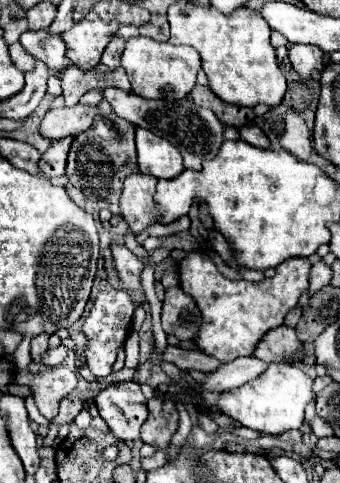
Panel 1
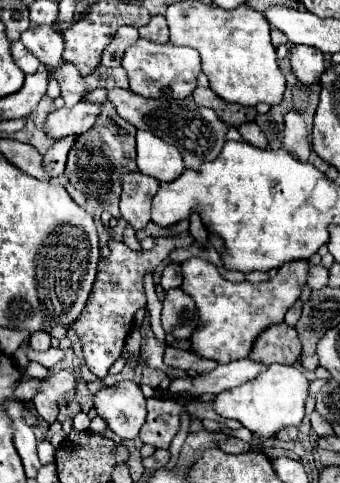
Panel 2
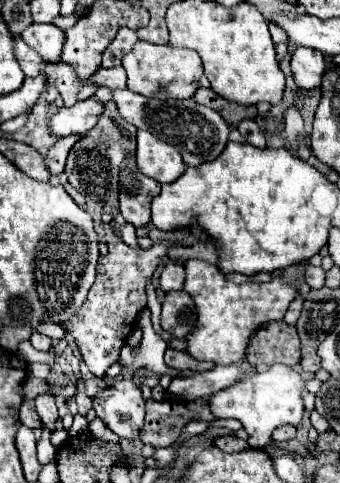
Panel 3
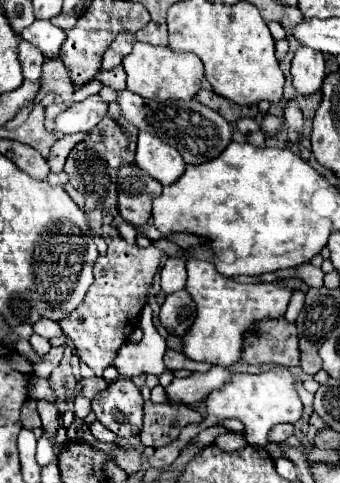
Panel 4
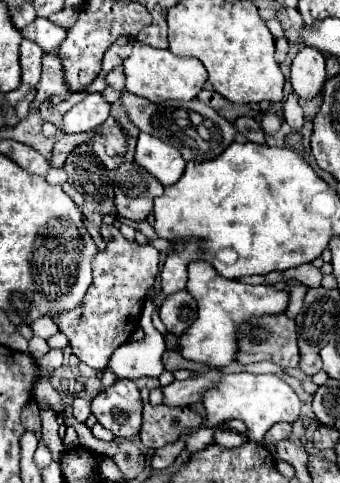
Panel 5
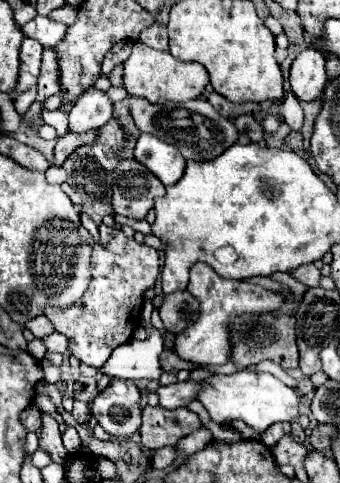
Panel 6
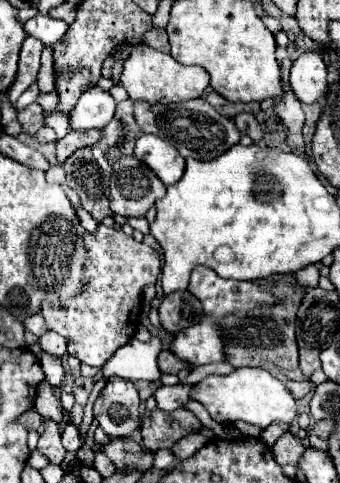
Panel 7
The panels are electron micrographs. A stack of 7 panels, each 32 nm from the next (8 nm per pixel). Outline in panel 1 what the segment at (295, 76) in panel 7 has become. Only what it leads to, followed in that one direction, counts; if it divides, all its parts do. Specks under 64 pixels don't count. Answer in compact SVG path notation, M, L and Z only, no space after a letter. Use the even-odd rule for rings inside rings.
M290 44L288 46L288 58L294 66L294 70L302 78L310 78L314 70L320 70L324 66L324 52L320 48L312 48L308 44Z

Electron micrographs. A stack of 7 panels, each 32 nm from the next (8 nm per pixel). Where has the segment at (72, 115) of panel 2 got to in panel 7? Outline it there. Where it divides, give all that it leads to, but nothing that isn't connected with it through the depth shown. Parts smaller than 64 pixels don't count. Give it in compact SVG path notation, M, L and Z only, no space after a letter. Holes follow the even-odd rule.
M94 86L88 88L74 110L70 112L70 128L72 130L92 130L92 128L104 128L114 118L116 102L114 98L104 92L102 88Z

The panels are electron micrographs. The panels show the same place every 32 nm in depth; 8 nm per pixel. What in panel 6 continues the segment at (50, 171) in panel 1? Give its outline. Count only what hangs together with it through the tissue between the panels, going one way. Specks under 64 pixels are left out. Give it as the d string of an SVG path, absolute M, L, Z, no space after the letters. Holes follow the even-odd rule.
M90 130L90 132L84 132L84 134L64 134L62 138L58 138L56 142L56 148L54 148L54 166L62 166L64 160L82 144L92 144L96 138L96 132Z

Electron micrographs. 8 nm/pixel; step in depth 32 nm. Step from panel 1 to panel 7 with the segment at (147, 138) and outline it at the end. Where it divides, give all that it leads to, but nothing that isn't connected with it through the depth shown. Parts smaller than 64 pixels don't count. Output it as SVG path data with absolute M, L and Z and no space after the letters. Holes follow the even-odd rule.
M142 134L136 142L134 156L144 162L166 186L178 182L184 174L184 158L180 152L158 136Z

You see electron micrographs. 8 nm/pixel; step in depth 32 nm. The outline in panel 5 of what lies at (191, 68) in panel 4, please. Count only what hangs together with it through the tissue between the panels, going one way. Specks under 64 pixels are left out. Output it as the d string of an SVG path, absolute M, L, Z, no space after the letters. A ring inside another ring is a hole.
M134 42L132 54L124 60L124 74L128 92L148 98L156 104L167 100L192 100L198 96L208 78L200 60L176 56L168 48L152 48L142 42Z

